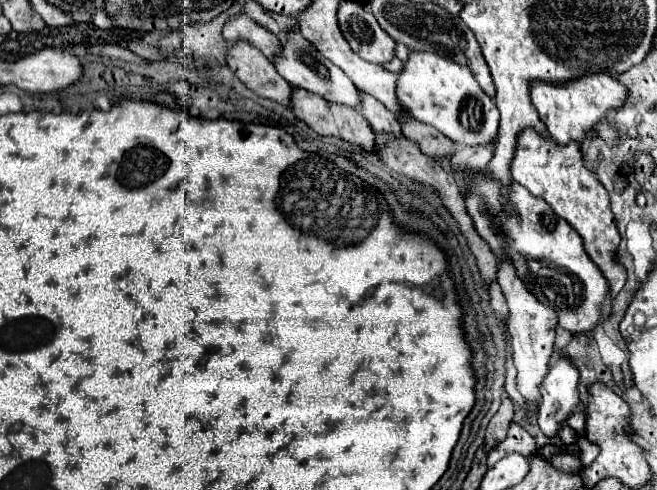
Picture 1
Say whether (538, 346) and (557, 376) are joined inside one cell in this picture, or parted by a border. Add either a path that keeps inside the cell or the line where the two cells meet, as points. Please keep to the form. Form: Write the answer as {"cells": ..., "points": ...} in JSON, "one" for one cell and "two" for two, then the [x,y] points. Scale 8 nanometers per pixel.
{"cells":"two","points":[[536,405],[541,399],[540,385],[542,385],[542,381],[546,378],[552,355],[555,352]]}

